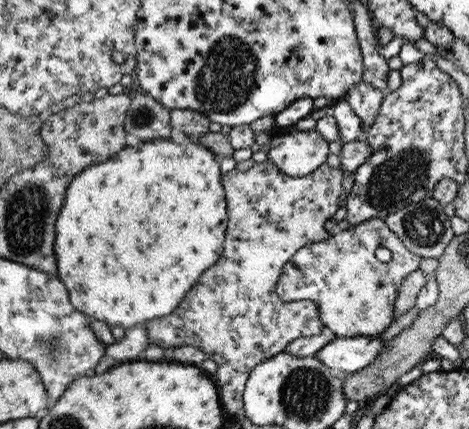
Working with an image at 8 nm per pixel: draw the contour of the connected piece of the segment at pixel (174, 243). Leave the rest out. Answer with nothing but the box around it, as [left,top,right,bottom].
[55,138,228,329]

